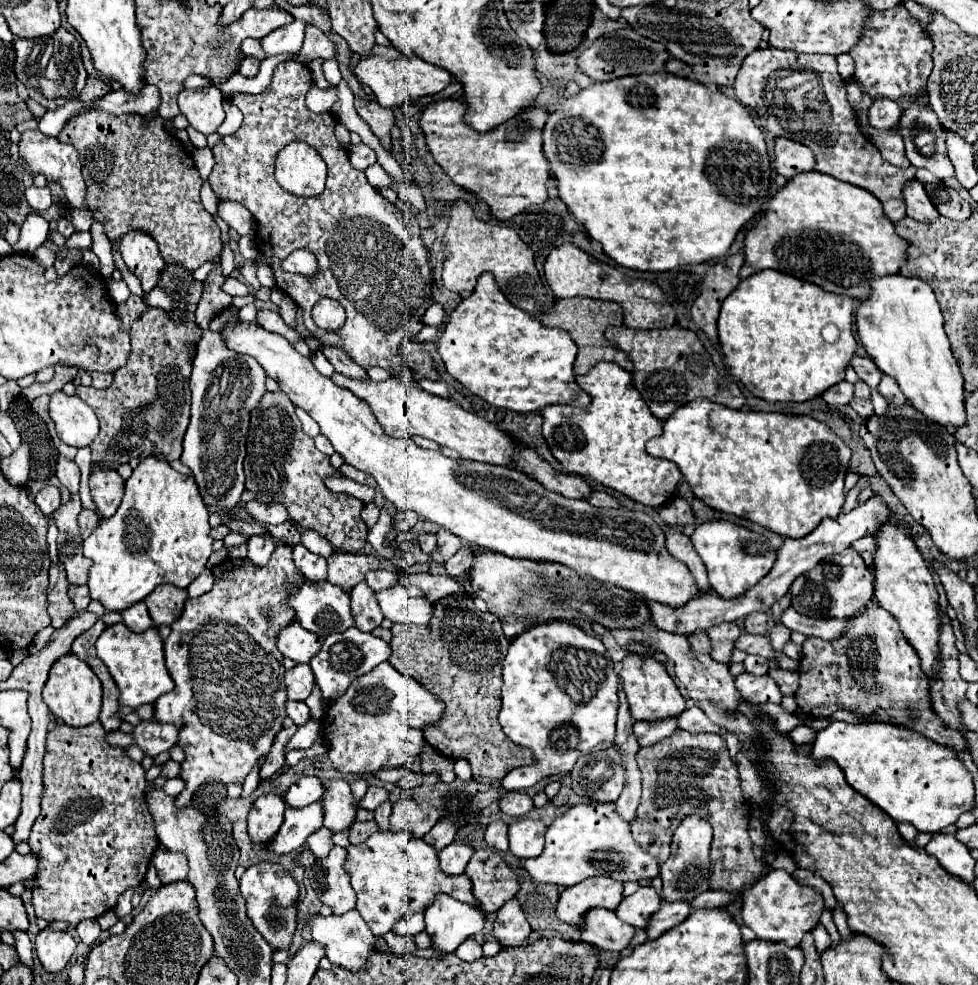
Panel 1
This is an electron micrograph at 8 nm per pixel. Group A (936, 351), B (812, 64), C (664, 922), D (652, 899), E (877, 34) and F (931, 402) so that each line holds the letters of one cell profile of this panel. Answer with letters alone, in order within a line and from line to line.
A F
B
C
D
E

